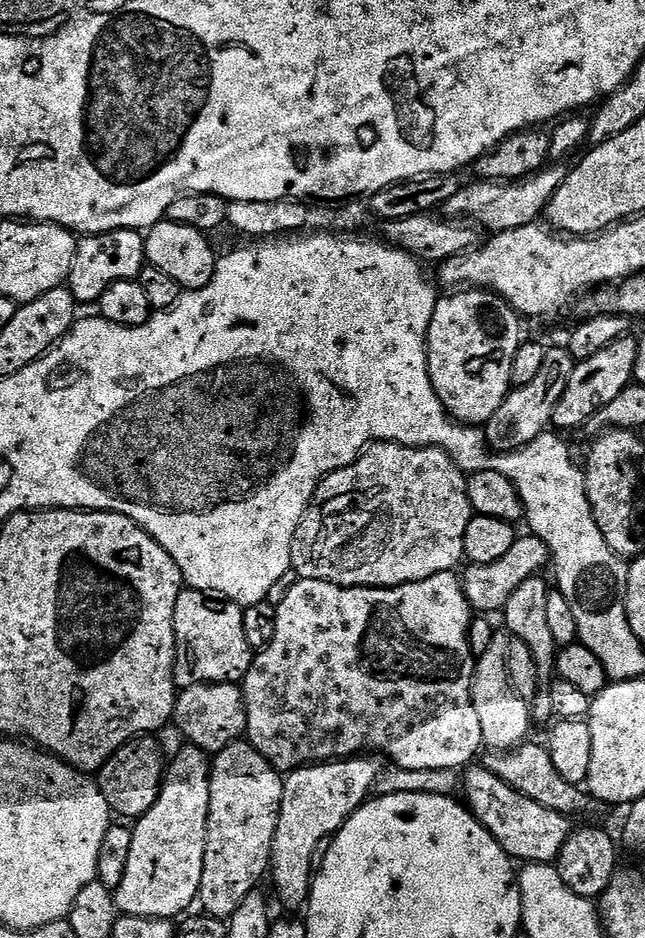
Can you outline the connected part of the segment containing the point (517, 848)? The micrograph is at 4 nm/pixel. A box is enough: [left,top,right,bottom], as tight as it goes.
[462,766,574,864]

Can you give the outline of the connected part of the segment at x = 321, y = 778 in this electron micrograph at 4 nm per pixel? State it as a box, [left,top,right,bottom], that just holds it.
[270,754,382,909]

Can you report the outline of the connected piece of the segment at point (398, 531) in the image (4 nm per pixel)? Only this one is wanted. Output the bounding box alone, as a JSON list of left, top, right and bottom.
[292,442,473,588]

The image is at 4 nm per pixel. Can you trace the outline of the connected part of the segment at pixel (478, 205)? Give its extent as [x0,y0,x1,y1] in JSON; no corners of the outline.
[443,166,566,234]

